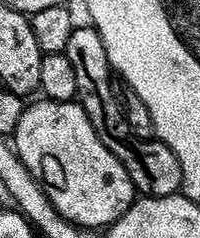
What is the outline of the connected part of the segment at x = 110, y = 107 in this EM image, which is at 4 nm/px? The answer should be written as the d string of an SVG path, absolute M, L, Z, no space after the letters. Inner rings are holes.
M92 24L74 25L70 38L67 39L65 55L71 60L71 68L75 71L75 84L77 85L76 101L87 112L99 140L115 152L119 164L127 168L127 176L131 176L133 189L138 195L147 198L171 196L182 189L181 165L171 152L166 142L153 138L141 138L127 124L125 115L121 113L121 106L117 97L113 95L114 71L109 65L107 48L103 48L103 40Z

